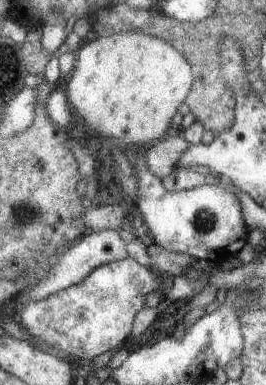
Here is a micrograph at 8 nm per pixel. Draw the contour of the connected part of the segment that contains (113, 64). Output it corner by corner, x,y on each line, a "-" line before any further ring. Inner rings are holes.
127,29
107,37
97,37
78,49
73,74
65,84
65,92
69,106
83,118
87,128
91,128
97,135
121,140
126,145
145,146
165,136
171,126
171,118
179,104
183,104
187,98
191,84
191,66
179,49
161,38

